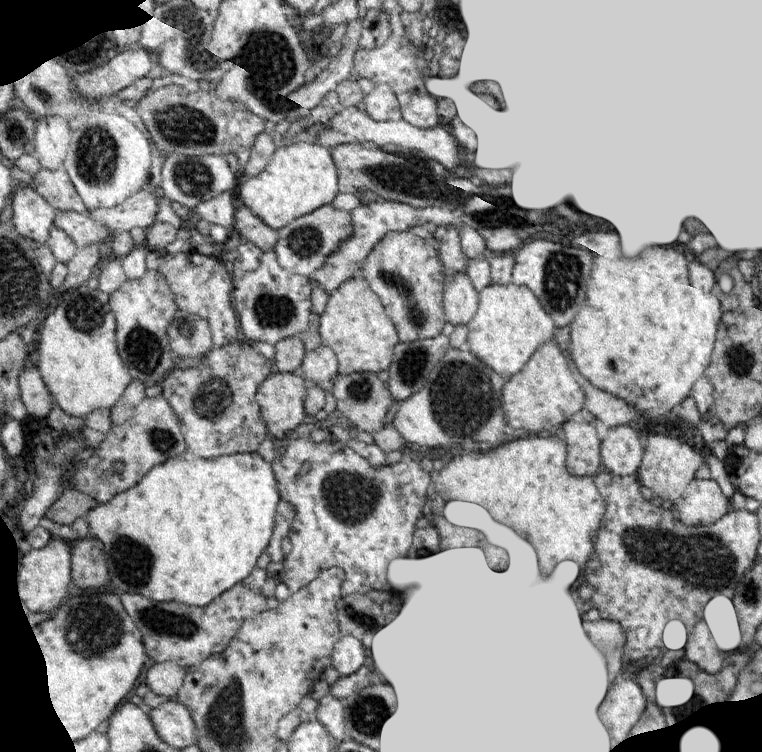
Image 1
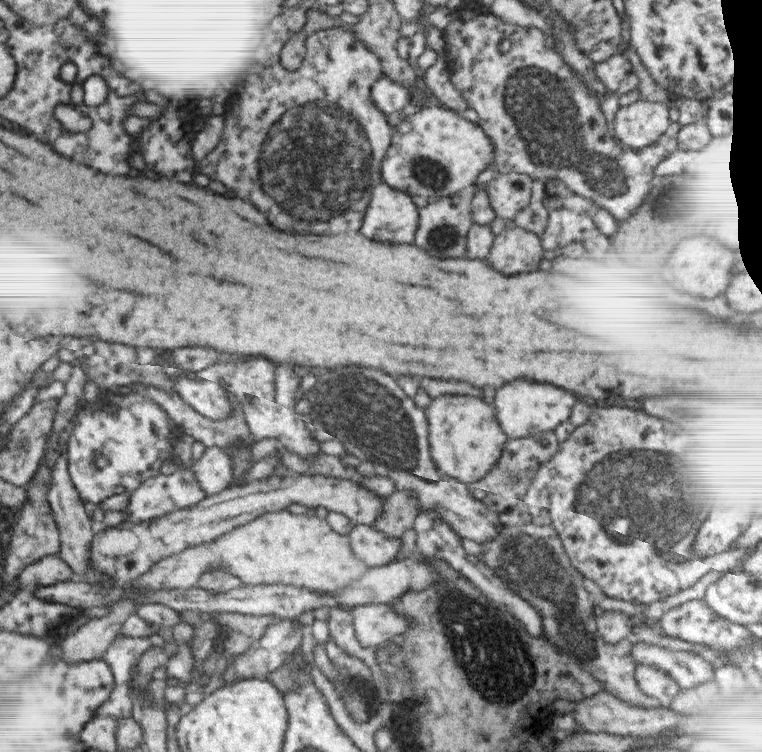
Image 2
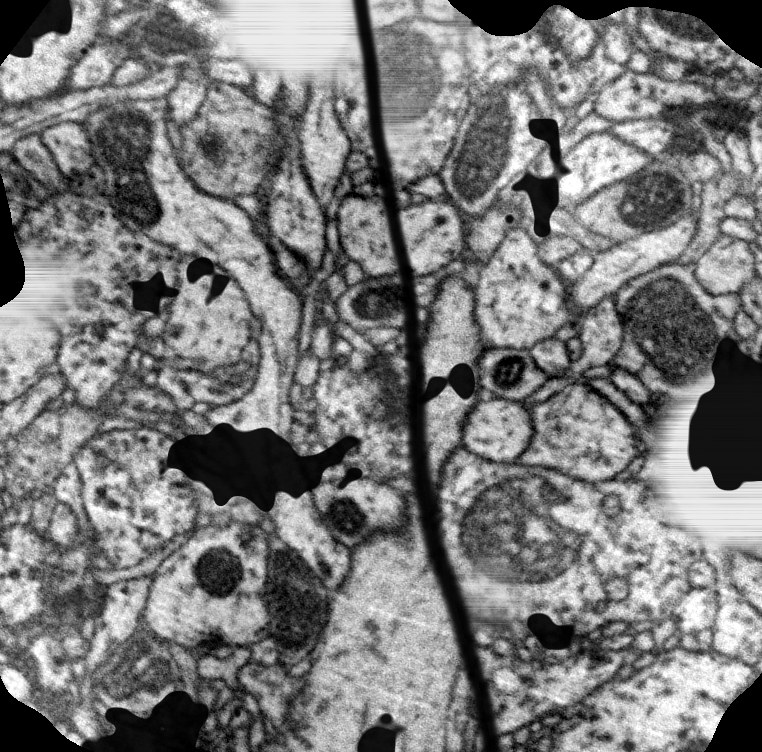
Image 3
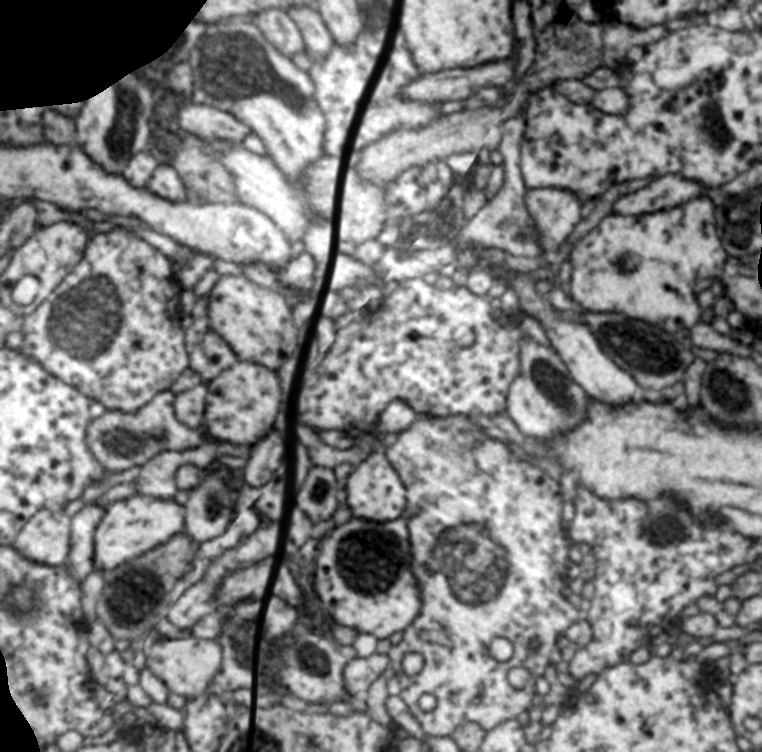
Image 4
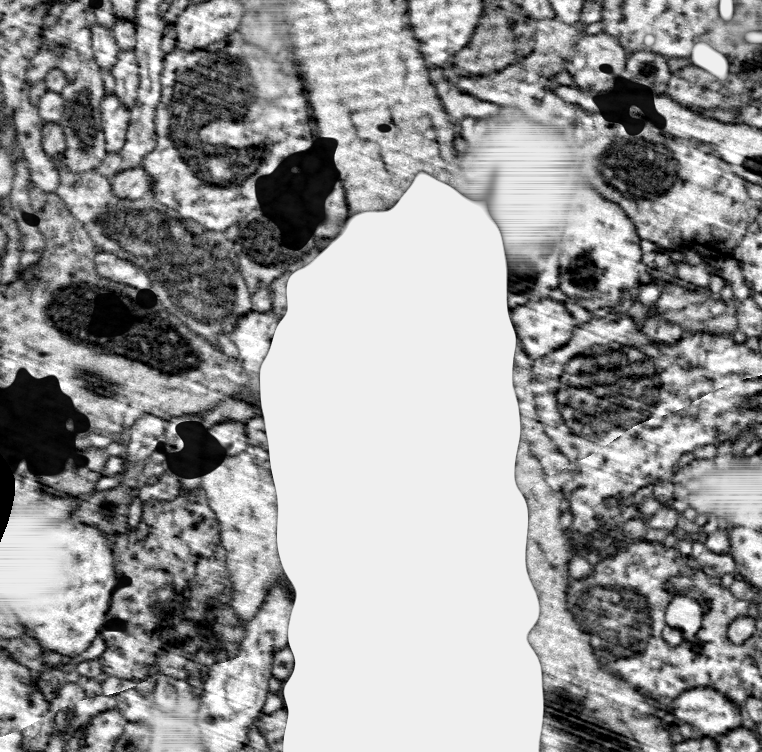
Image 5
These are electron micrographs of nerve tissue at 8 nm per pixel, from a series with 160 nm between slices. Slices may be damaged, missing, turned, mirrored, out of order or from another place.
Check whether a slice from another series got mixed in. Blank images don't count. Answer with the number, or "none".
1

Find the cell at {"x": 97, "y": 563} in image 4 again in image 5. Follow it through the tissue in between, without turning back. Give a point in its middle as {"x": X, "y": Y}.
{"x": 444, "y": 12}

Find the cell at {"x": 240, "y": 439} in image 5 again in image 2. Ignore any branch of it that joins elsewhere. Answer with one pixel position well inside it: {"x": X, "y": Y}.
{"x": 367, "y": 545}

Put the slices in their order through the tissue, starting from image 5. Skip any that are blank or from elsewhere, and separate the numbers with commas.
5, 2, 3, 4

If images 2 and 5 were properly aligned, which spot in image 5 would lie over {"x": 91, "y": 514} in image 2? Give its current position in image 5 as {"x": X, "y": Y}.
{"x": 279, "y": 703}

